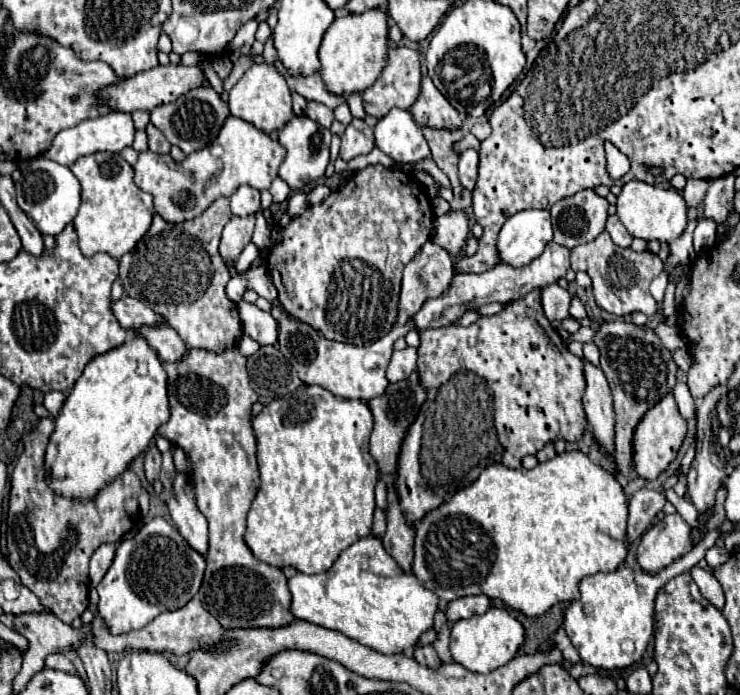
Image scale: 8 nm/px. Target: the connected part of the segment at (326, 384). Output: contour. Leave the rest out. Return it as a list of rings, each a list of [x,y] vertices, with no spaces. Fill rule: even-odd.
[[[272,305],[270,313],[278,321],[280,353],[292,363],[292,367],[298,371],[300,379],[306,385],[320,385],[336,397],[360,399],[360,401],[368,401],[386,391],[386,387],[388,387],[386,367],[388,367],[390,355],[394,351],[392,345],[398,337],[405,337],[409,331],[415,330],[414,324],[409,320],[405,325],[394,325],[392,331],[388,335],[384,335],[382,339],[378,339],[370,345],[364,345],[364,347],[356,347],[356,345],[348,345],[348,343],[328,341],[316,329],[312,329],[308,323],[290,319],[290,315],[278,305]]]

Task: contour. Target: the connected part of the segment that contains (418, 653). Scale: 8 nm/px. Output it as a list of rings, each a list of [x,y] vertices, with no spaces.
[[[426,645],[426,647],[416,647],[414,649],[414,659],[424,665],[424,667],[430,667],[430,669],[438,669],[442,665],[438,653],[434,651],[432,645]]]

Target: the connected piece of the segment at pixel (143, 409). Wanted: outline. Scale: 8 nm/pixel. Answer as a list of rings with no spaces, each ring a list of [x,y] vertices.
[[[134,337],[94,357],[54,419],[54,433],[44,459],[50,489],[68,499],[94,499],[148,447],[156,429],[168,417],[166,373],[160,357],[148,349],[146,341]]]

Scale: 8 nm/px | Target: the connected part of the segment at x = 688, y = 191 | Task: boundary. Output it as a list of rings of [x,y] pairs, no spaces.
[[[688,179],[686,187],[682,189],[682,197],[686,201],[688,207],[698,207],[706,195],[708,189],[708,181],[704,179]]]

